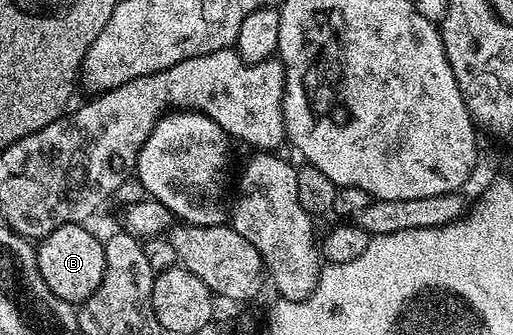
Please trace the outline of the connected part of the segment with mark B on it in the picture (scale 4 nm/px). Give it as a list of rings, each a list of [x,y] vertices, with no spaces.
[[[67,224],[39,241],[36,248],[38,272],[58,294],[58,298],[69,302],[82,302],[94,290],[98,290],[98,282],[102,282],[104,273],[104,246],[101,237],[91,236],[84,224]]]

